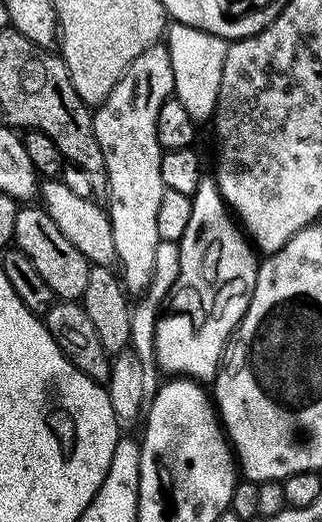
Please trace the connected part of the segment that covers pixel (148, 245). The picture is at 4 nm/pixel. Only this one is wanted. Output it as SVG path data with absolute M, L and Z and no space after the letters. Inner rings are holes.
M167 45L146 48L128 65L128 71L114 84L110 96L93 113L94 132L109 176L106 202L108 219L114 232L118 274L129 295L140 296L147 291L154 272L154 252L160 243L158 207L162 200L162 168L156 129L162 104L173 97L174 68Z

